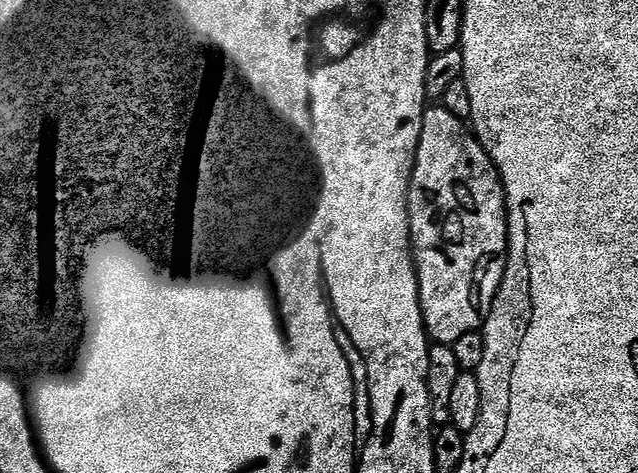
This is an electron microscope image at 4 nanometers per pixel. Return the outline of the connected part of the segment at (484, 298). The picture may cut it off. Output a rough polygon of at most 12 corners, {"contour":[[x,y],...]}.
{"contour":[[422,117],[406,200],[431,342],[477,333],[506,193],[463,118]]}

